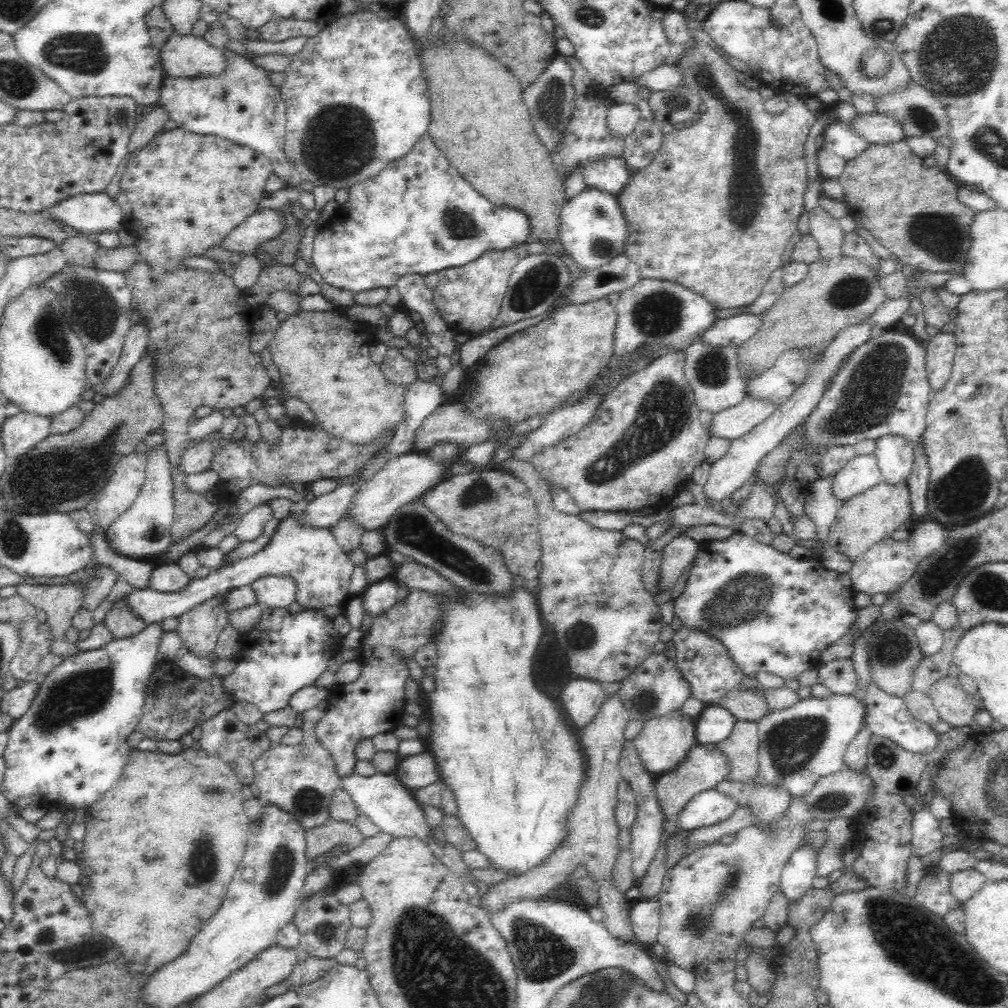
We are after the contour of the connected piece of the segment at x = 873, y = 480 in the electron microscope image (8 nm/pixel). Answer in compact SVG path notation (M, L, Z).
M874 453L856 455L834 478L836 499L847 501L851 496L863 494L881 482L881 470Z

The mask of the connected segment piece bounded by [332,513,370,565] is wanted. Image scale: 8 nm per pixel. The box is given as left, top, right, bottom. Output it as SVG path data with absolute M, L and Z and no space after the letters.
M346 513L340 520L332 527L334 531L334 538L340 543L342 550L346 555L357 564L365 564L370 557L364 552L361 547L361 536L367 530L362 527L362 523L358 523L358 519L350 517Z

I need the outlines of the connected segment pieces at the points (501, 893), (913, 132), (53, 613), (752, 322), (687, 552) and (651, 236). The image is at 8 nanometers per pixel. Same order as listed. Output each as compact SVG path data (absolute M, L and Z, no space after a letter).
M618 692L606 696L607 698L602 702L594 720L576 732L586 757L587 772L584 784L580 788L578 804L570 812L568 818L568 826L571 829L569 836L554 850L554 854L548 860L544 860L534 870L530 870L522 876L495 882L477 896L474 902L489 917L494 912L506 910L508 904L522 902L528 898L542 897L564 882L565 878L572 874L576 868L583 866L587 876L594 883L597 904L604 913L602 922L608 927L608 931L624 941L637 943L629 919L632 902L624 897L624 893L618 889L614 879L614 868L621 851L618 843L620 828L616 821L618 782L621 780L618 758L620 758L622 746L624 746L623 742L626 740L625 729L626 724L631 720L631 715L624 707Z
M910 82L902 92L874 98L878 112L894 115L909 136L927 135L934 140L950 137L950 117L946 105L936 100L923 86Z
M70 582L64 585L30 585L27 583L14 584L16 594L36 607L40 607L46 615L46 620L51 634L51 641L48 645L49 654L52 656L70 656L76 654L75 643L66 639L66 632L73 628L72 620L78 614L78 610L82 607L82 597L84 585L79 582Z
M740 314L714 321L704 332L702 342L713 346L732 346L740 349L762 328L762 317Z
M682 535L674 537L662 551L657 592L671 590L695 559L700 542Z
M700 41L694 45L696 45L696 48L693 48L690 43L689 47L687 45L683 49L686 54L680 62L676 62L676 65L680 65L680 69L684 69L684 84L701 98L706 110L698 121L691 121L681 131L674 130L665 134L664 144L662 144L660 152L654 156L652 164L640 171L633 172L626 186L616 194L620 207L624 212L628 230L623 254L636 264L641 279L666 280L680 284L684 288L695 292L716 308L741 307L750 304L762 292L764 286L768 283L770 274L779 268L787 244L797 231L800 217L805 211L804 196L806 196L806 190L813 181L812 178L808 177L806 160L804 159L804 156L806 156L804 146L806 146L810 128L815 123L817 116L806 106L802 97L788 93L783 93L783 96L788 99L790 106L780 114L770 114L766 111L764 98L762 98L758 89L748 89L741 84L736 79L736 71L718 53L710 49L706 43Z

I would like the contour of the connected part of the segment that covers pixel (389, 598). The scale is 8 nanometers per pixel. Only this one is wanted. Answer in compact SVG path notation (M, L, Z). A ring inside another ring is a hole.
M390 576L375 583L371 582L368 588L359 596L364 601L365 612L368 612L373 618L380 611L387 611L392 606L392 603L399 600L401 596L398 596L398 592L399 583Z

